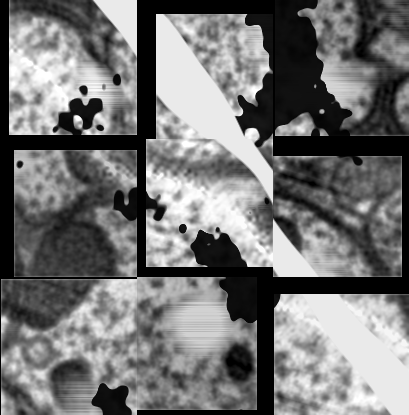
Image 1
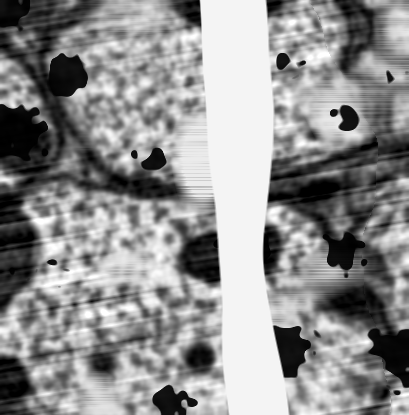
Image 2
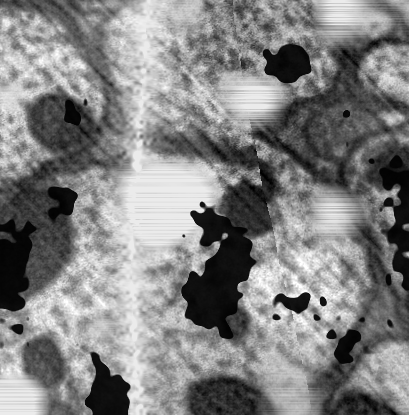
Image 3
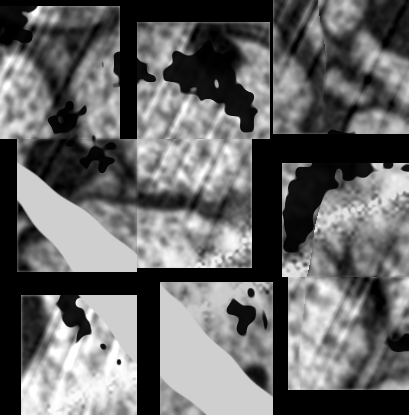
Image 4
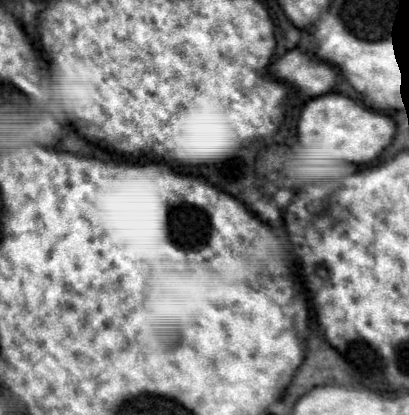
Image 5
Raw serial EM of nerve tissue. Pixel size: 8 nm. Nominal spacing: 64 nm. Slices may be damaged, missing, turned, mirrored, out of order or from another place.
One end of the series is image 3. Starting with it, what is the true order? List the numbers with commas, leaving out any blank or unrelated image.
3, 1, 5, 4, 2

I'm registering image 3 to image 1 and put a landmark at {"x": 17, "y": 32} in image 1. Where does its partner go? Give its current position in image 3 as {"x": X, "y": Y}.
{"x": 0, "y": 23}

